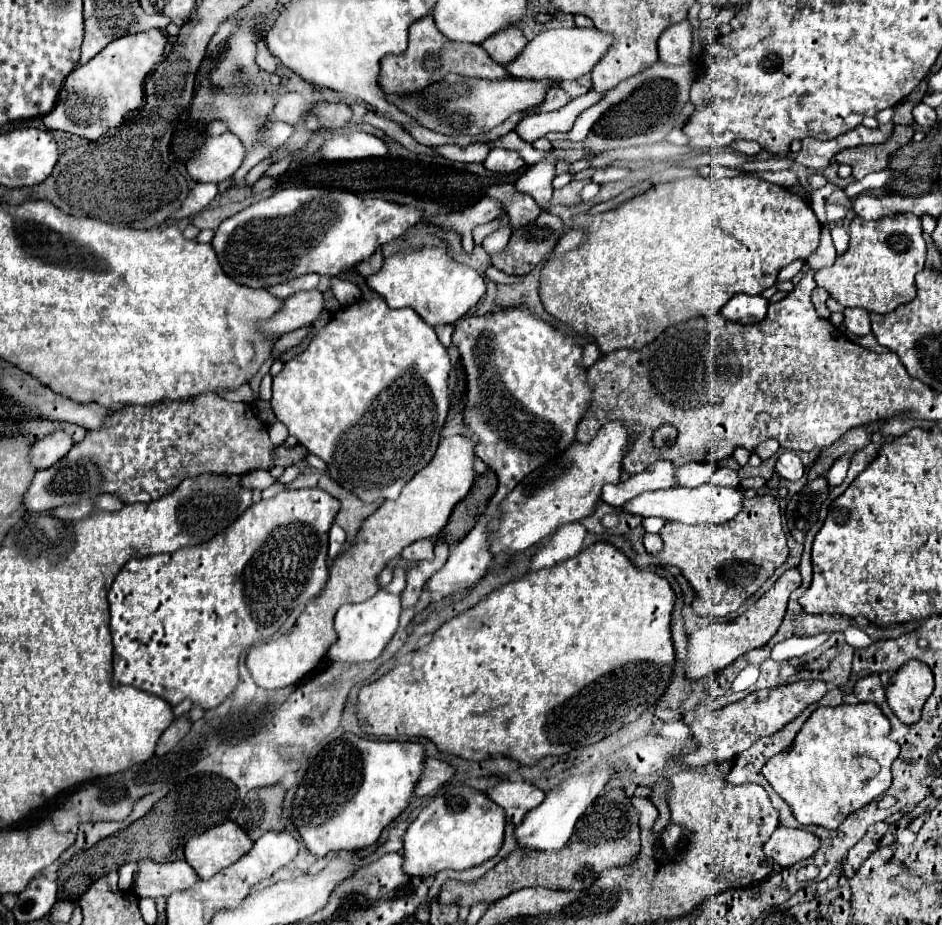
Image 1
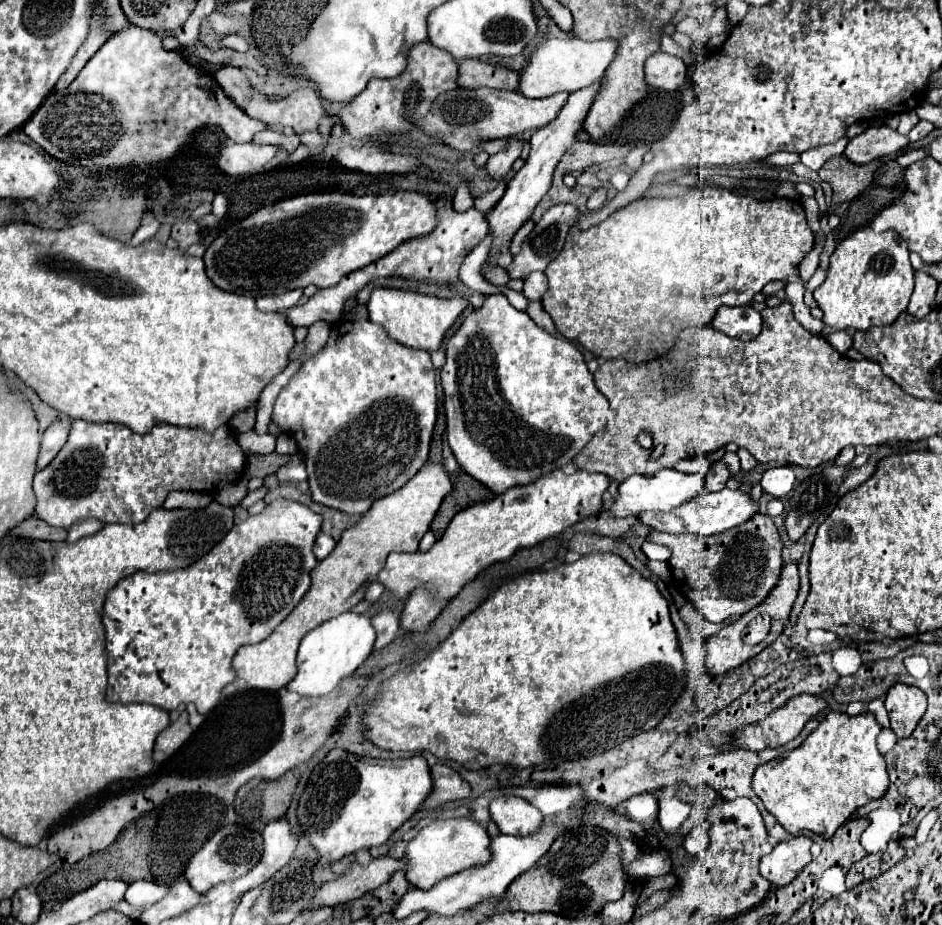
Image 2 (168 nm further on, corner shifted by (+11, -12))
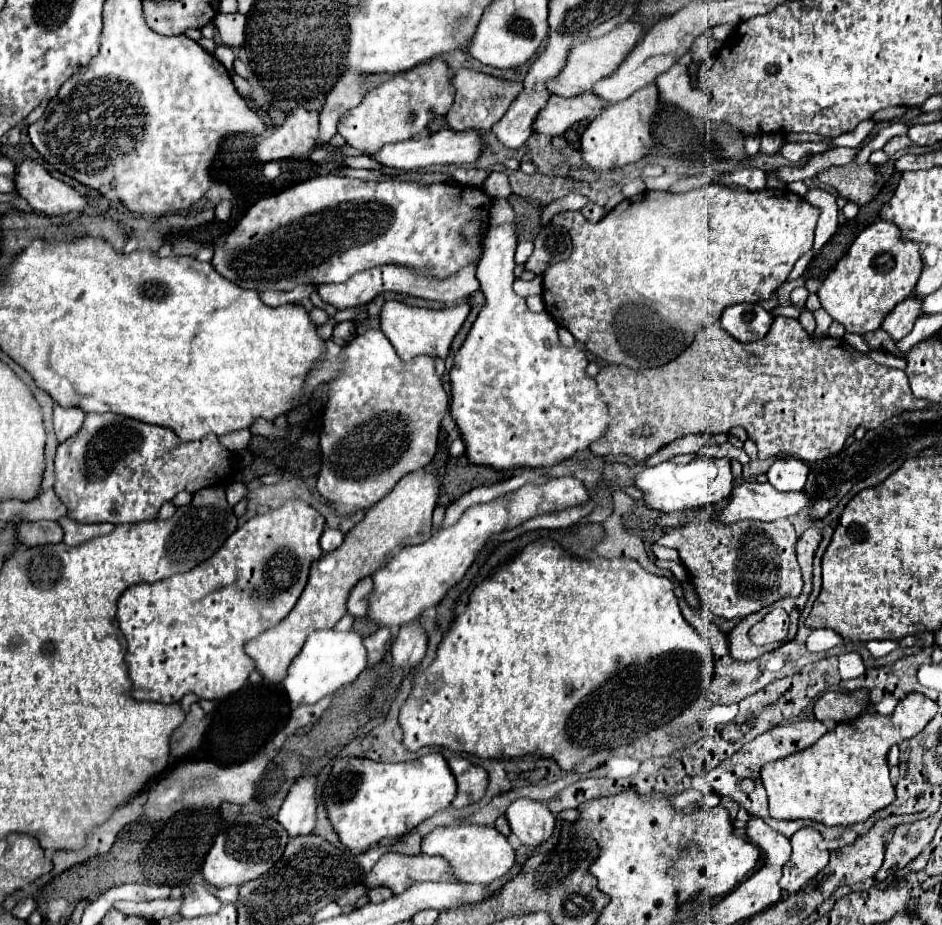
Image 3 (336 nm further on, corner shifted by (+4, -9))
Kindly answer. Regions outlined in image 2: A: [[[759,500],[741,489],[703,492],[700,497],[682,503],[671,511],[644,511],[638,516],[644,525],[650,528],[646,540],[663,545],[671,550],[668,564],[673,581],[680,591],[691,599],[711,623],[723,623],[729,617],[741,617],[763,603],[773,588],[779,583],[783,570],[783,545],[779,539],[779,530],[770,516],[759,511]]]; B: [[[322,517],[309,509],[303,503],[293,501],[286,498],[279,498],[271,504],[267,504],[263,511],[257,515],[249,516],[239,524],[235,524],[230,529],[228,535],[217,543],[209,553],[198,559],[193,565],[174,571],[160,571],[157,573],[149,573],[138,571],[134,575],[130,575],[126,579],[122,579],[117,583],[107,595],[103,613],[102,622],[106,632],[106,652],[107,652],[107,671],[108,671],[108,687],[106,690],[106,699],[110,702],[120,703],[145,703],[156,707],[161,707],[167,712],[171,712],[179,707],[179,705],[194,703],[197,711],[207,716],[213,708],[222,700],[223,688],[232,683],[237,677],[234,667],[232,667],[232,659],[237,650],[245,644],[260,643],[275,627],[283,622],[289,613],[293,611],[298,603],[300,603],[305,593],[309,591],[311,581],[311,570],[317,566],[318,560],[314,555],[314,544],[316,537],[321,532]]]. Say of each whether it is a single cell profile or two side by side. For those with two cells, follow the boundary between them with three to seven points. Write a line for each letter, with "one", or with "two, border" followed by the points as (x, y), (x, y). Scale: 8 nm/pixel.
A: two, border (757, 511), (749, 520), (715, 534), (674, 534), (650, 530)
B: one

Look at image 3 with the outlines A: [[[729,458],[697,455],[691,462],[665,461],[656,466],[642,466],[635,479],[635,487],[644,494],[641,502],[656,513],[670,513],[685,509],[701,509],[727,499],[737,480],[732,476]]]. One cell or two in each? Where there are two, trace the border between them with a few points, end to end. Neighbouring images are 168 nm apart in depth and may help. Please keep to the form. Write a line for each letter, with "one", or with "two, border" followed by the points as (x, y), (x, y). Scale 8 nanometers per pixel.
A: one

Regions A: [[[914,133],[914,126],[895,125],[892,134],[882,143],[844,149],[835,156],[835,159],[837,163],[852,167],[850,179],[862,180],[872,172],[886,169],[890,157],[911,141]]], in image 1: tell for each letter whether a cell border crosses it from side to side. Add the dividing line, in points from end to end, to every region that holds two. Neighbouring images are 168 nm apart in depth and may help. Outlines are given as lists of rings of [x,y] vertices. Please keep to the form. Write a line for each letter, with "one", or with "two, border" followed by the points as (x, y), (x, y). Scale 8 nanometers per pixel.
A: one

